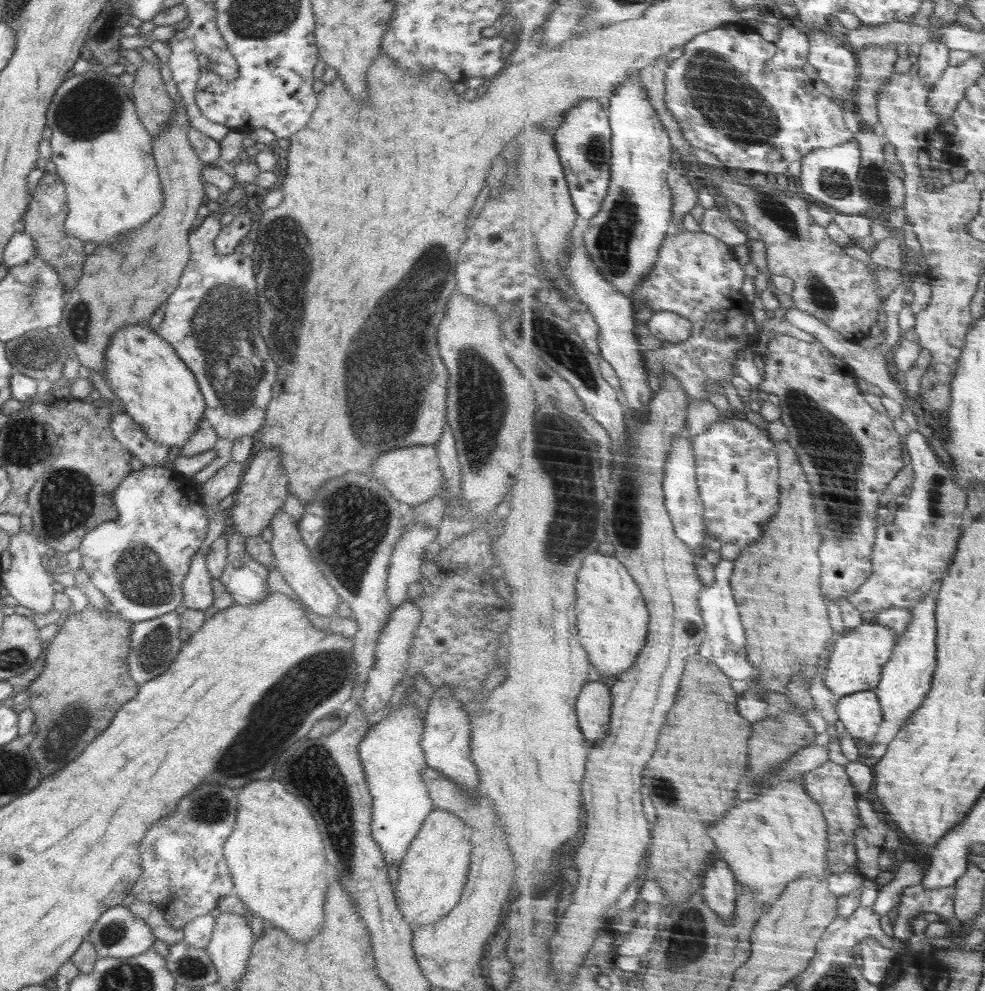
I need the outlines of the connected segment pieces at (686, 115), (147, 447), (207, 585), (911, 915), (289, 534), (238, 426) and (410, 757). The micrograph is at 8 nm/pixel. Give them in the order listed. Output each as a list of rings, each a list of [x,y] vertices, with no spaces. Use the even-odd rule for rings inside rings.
[[[722,26],[714,30],[700,34],[700,36],[694,37],[687,45],[685,45],[685,53],[678,60],[672,62],[672,66],[667,68],[667,105],[671,110],[671,113],[677,118],[677,121],[683,128],[683,134],[687,140],[694,146],[708,150],[714,154],[721,162],[726,166],[726,169],[745,169],[749,172],[761,172],[761,173],[774,173],[777,176],[785,176],[788,174],[788,168],[792,162],[796,160],[802,161],[805,156],[812,154],[816,149],[832,149],[837,148],[840,145],[848,142],[850,143],[855,139],[854,133],[852,133],[848,126],[846,126],[846,120],[844,120],[844,104],[838,106],[836,104],[836,98],[830,98],[830,96],[824,96],[816,89],[816,80],[812,80],[806,70],[804,70],[804,78],[798,76],[798,69],[796,72],[792,72],[792,69],[780,69],[774,70],[770,67],[770,63],[779,53],[779,46],[766,40],[762,34],[759,34],[755,30],[748,32],[746,29],[734,26]],[[774,150],[779,150],[782,153],[782,157],[777,160],[771,160],[770,154]]]
[[[128,413],[113,416],[110,429],[114,439],[124,445],[133,456],[144,464],[144,467],[164,467],[169,448],[146,438],[146,434],[138,428]]]
[[[200,550],[190,561],[182,581],[183,602],[187,609],[204,611],[213,603],[211,576],[207,569],[205,554]]]
[[[924,886],[909,887],[903,894],[903,900],[898,908],[898,919],[895,923],[895,936],[908,942],[916,935],[910,922],[925,913],[936,913],[946,919],[956,919],[956,893],[955,886],[926,890]]]
[[[280,510],[272,517],[269,528],[274,533],[274,538],[269,543],[271,551],[275,558],[277,570],[283,576],[287,584],[301,598],[301,602],[312,612],[320,616],[332,616],[335,621],[339,620],[337,614],[337,606],[342,598],[328,584],[327,578],[323,572],[320,572],[319,566],[316,566],[315,561],[311,557],[308,547],[305,545],[299,528],[292,521],[292,517],[288,513]]]
[[[207,215],[203,223],[189,236],[191,255],[180,275],[176,290],[164,303],[162,328],[157,333],[168,342],[182,362],[194,373],[200,393],[206,402],[205,419],[222,439],[254,439],[265,424],[265,414],[272,398],[272,384],[276,380],[276,364],[258,330],[257,282],[254,262],[250,255],[232,253],[221,255],[214,248],[214,239],[221,231],[221,217]]]
[[[408,695],[401,707],[392,707],[389,714],[375,724],[359,742],[359,757],[368,790],[372,795],[371,835],[382,849],[385,862],[401,864],[412,839],[418,834],[422,823],[433,811],[428,787],[422,780],[427,766],[420,741],[425,723]]]

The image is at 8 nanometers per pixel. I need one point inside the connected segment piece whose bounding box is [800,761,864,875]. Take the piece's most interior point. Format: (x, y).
(831, 785)

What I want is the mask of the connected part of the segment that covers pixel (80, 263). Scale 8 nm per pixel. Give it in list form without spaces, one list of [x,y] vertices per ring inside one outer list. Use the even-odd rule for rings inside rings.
[[[46,172],[38,181],[36,192],[32,194],[32,200],[25,212],[23,232],[28,233],[33,238],[35,255],[43,258],[50,266],[53,266],[65,288],[71,290],[80,280],[87,255],[84,253],[83,242],[66,232],[64,223],[67,214],[65,184],[56,173]]]

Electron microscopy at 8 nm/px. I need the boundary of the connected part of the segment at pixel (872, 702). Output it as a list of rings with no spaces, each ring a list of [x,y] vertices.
[[[872,690],[845,696],[838,702],[836,710],[847,731],[870,742],[880,732],[885,719],[879,694]]]

